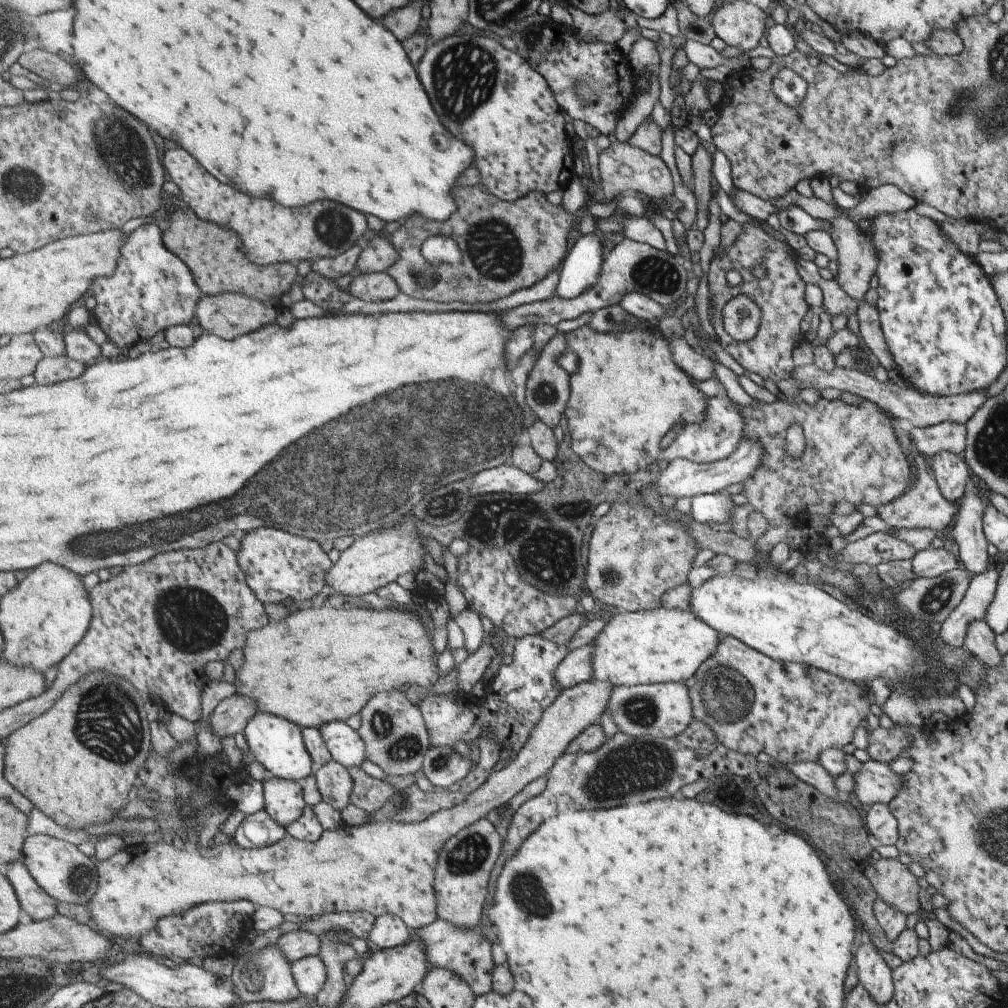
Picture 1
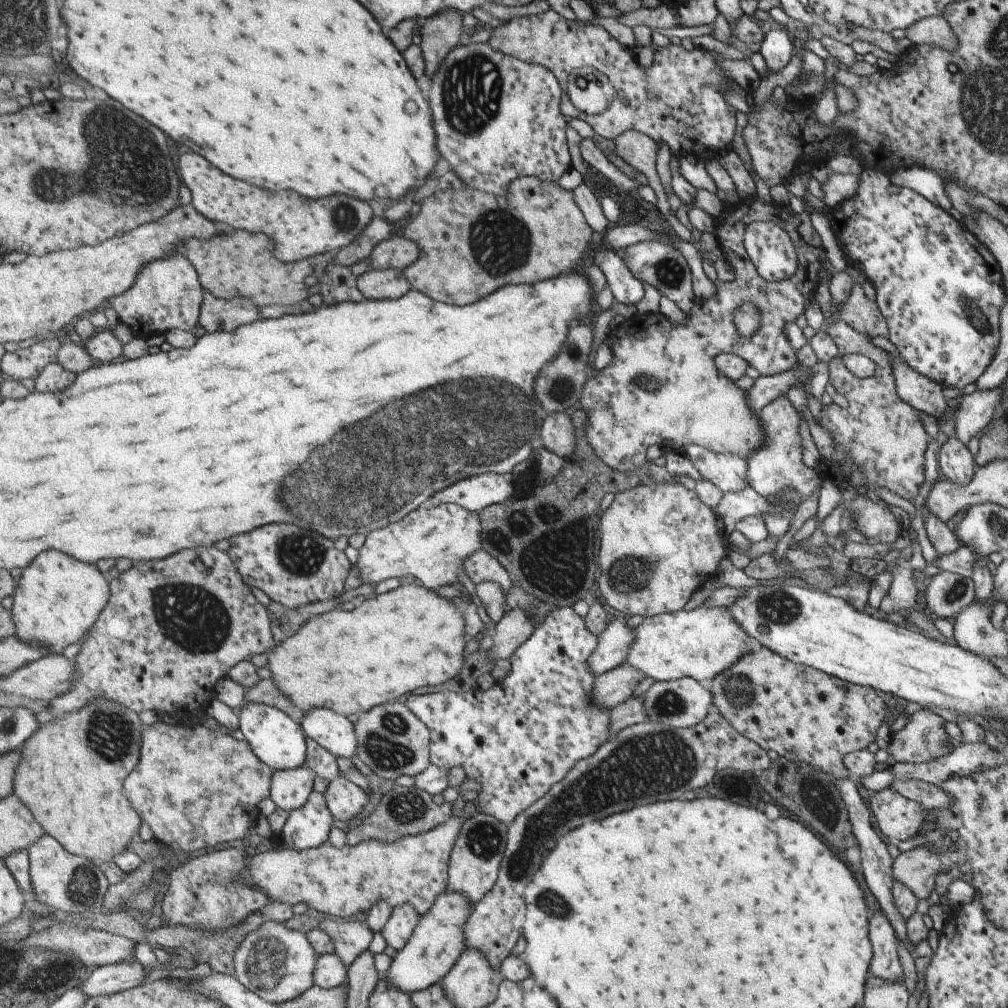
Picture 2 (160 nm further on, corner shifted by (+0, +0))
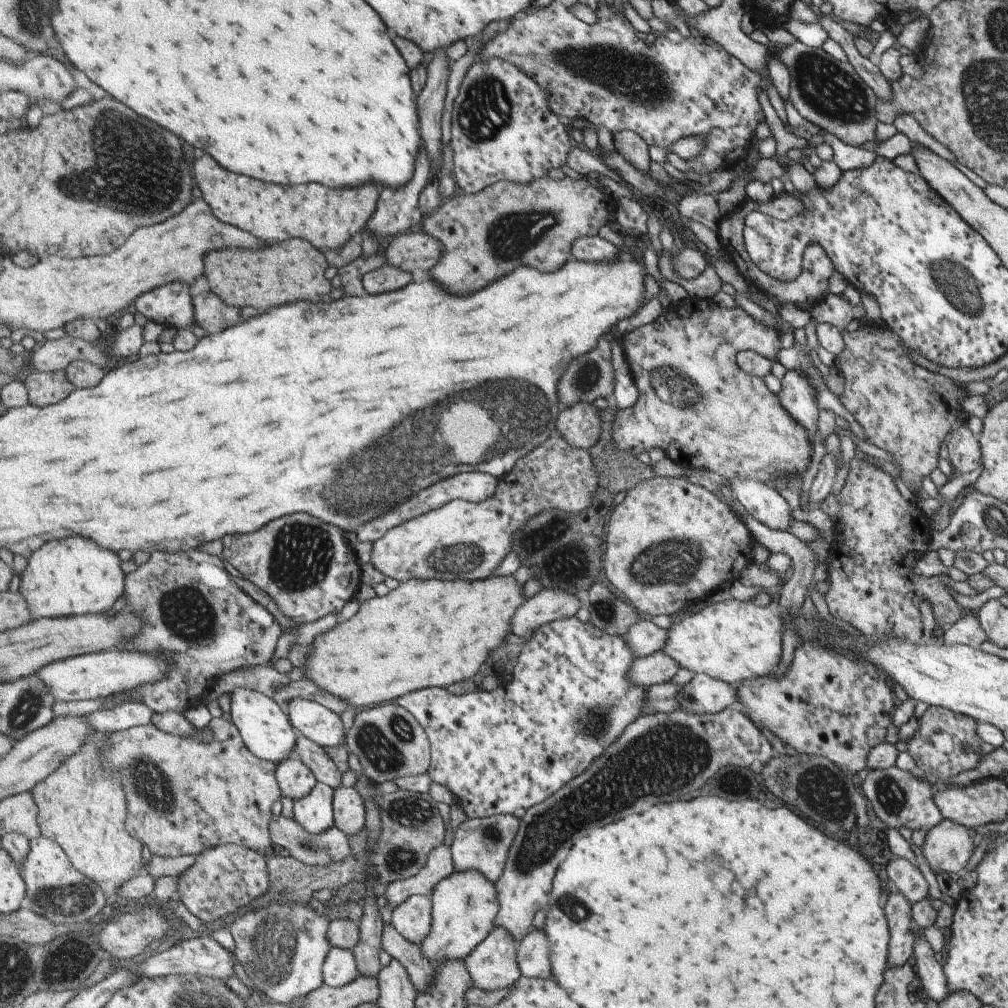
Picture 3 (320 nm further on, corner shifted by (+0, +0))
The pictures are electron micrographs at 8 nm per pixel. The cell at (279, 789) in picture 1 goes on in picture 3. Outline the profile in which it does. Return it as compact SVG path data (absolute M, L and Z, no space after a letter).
M295 752L278 765L276 777L283 796L294 798L295 801L313 792L318 783L313 770Z

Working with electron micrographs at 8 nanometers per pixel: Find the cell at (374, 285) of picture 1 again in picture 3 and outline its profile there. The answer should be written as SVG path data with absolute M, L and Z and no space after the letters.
M389 264L368 272L364 276L364 287L369 294L381 294L389 290L399 290L413 282L413 274L405 269Z

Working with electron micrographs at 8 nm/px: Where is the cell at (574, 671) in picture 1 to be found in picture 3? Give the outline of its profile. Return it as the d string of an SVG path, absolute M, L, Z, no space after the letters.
M642 619L632 624L623 638L630 644L630 649L637 658L661 651L665 646L667 633L667 629Z

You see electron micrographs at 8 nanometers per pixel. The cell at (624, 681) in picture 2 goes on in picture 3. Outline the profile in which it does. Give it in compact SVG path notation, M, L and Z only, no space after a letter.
M655 651L644 657L637 657L629 667L629 680L647 688L669 679L680 666L663 651Z

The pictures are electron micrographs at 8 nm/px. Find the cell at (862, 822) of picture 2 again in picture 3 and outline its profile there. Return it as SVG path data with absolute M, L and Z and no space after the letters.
M920 932L914 943L912 952L912 956L915 957L913 969L919 978L921 978L923 988L928 998L933 1002L940 1003L942 1000L945 1000L945 997L948 997L951 992L948 989L942 966L935 961L933 953Z

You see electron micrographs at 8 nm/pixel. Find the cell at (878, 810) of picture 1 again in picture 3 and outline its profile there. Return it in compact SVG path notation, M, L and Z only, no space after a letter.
M896 767L868 770L864 780L857 782L861 794L870 803L877 818L892 829L909 828L909 830L923 829L928 831L933 825L940 823L943 818L934 803L934 794L938 789L929 781L918 779L910 771Z

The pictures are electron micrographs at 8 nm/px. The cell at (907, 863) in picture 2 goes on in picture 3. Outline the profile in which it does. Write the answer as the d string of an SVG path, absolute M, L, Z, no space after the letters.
M943 819L927 831L921 852L934 874L937 871L959 873L968 866L968 860L972 855L975 842L983 838L985 836L979 829L978 836L972 838L969 836L969 830L966 826L961 826L960 824L952 823L950 820Z

